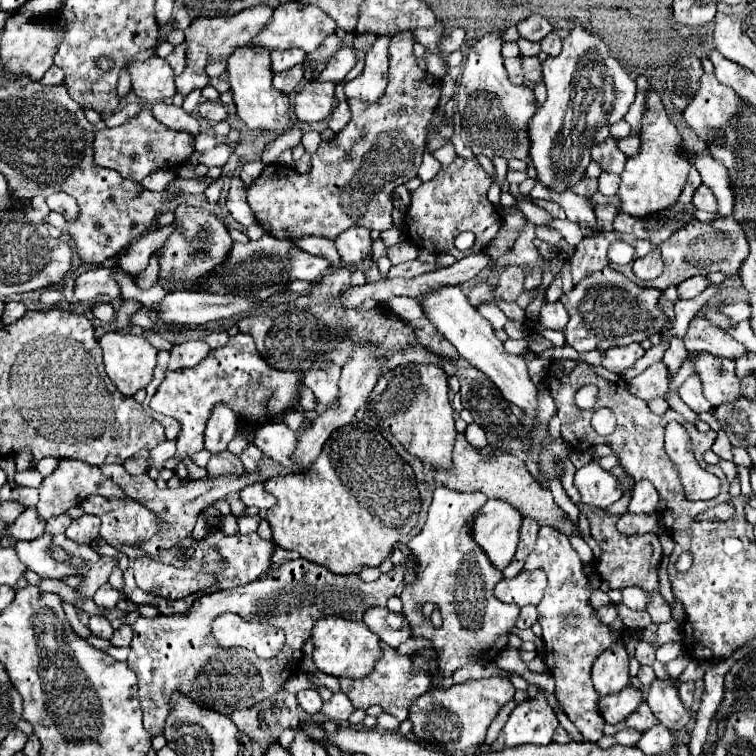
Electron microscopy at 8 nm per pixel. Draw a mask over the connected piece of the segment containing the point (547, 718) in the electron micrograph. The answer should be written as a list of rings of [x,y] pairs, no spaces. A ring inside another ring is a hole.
[[[539,690],[535,698],[527,698],[515,706],[489,750],[499,752],[521,744],[549,744],[553,742],[553,732],[557,726],[557,716],[549,706],[545,692]]]

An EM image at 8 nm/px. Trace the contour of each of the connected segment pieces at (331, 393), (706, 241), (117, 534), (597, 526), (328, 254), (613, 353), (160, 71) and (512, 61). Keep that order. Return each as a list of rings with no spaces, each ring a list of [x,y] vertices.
[[[325,362],[321,364],[321,368],[313,368],[305,372],[303,384],[313,390],[317,402],[329,406],[337,400],[339,376],[341,376],[341,366],[337,366],[335,362]]]
[[[717,216],[713,222],[695,220],[693,224],[687,224],[685,228],[677,230],[669,240],[663,242],[665,270],[659,278],[639,280],[631,270],[633,266],[629,266],[629,268],[627,266],[613,266],[613,268],[627,274],[629,280],[633,280],[635,284],[665,290],[669,286],[679,286],[683,280],[687,280],[691,276],[697,276],[697,274],[711,274],[711,272],[733,274],[741,268],[741,264],[745,260],[745,254],[749,254],[749,246],[747,246],[747,238],[745,238],[741,226],[737,224],[737,220],[733,216]]]
[[[89,496],[81,506],[83,506],[85,514],[95,514],[101,518],[101,538],[107,544],[111,544],[113,548],[126,554],[130,564],[133,564],[137,556],[137,554],[132,554],[133,542],[139,543],[145,538],[151,538],[151,536],[158,534],[161,529],[157,516],[149,508],[145,508],[143,504],[137,504],[135,500],[127,500],[125,504],[121,504],[119,500],[109,500],[103,496]]]
[[[579,504],[579,510],[589,518],[589,526],[591,526],[591,536],[595,538],[595,542],[601,546],[601,556],[595,558],[591,562],[595,574],[605,580],[609,584],[609,588],[617,588],[617,590],[623,590],[627,586],[637,586],[641,588],[647,596],[649,596],[649,602],[647,602],[647,612],[653,616],[653,622],[655,624],[661,624],[661,622],[667,622],[671,618],[671,608],[667,604],[667,600],[661,596],[659,592],[659,578],[657,578],[657,564],[661,562],[661,544],[657,540],[655,534],[643,534],[643,536],[623,536],[617,532],[615,528],[615,522],[617,522],[617,516],[609,516],[607,512],[601,512],[601,510],[595,510],[595,508],[589,508],[585,504]]]
[[[305,238],[305,240],[299,240],[299,242],[295,242],[295,244],[297,244],[299,248],[303,248],[305,252],[313,254],[313,256],[327,258],[331,264],[341,262],[335,244],[333,244],[331,240],[327,240],[327,238]]]
[[[629,344],[625,348],[609,348],[605,352],[605,358],[603,358],[603,366],[609,370],[609,372],[615,372],[615,374],[621,374],[625,368],[633,366],[637,358],[645,356],[645,350],[639,346],[639,344]]]
[[[151,56],[145,62],[133,62],[129,66],[133,92],[143,98],[143,102],[157,104],[163,98],[175,96],[175,76],[171,66],[159,58]]]
[[[509,58],[509,60],[505,60],[505,68],[507,68],[509,80],[511,80],[513,84],[525,84],[525,78],[523,78],[523,72],[521,72],[521,66],[519,66],[519,58]]]

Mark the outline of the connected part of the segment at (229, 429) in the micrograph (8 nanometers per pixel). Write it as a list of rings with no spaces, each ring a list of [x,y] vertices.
[[[215,404],[205,428],[205,448],[209,452],[215,454],[227,448],[227,444],[239,430],[237,418],[237,412],[233,412],[227,404]]]

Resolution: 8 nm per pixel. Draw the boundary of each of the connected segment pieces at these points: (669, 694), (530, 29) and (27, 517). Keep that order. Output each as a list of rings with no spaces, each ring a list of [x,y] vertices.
[[[655,678],[651,682],[647,692],[647,704],[651,712],[657,716],[657,720],[671,732],[683,728],[693,714],[683,706],[677,686],[671,680],[663,680],[663,678]]]
[[[531,14],[529,18],[521,20],[521,22],[517,24],[517,28],[519,28],[521,38],[527,38],[527,40],[531,40],[531,42],[543,40],[543,38],[553,30],[551,22],[549,22],[547,18],[543,18],[541,14]]]
[[[27,508],[13,524],[11,536],[17,540],[33,540],[45,532],[45,520],[39,518],[37,508]]]

